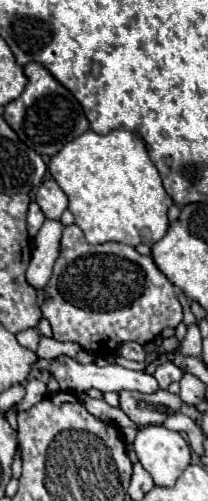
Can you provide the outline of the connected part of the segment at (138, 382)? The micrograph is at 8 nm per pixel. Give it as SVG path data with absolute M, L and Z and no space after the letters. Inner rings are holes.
M57 356L53 360L45 360L45 358L37 358L37 362L33 364L33 368L37 370L47 370L61 386L63 392L71 392L75 396L87 392L89 388L97 388L101 392L119 392L119 390L137 390L137 392L157 392L159 390L159 384L155 380L155 376L147 374L147 372L135 372L135 370L127 370L123 366L117 366L117 364L109 364L109 366L103 366L99 368L95 362L83 366L79 362L75 362L73 358L69 356Z

